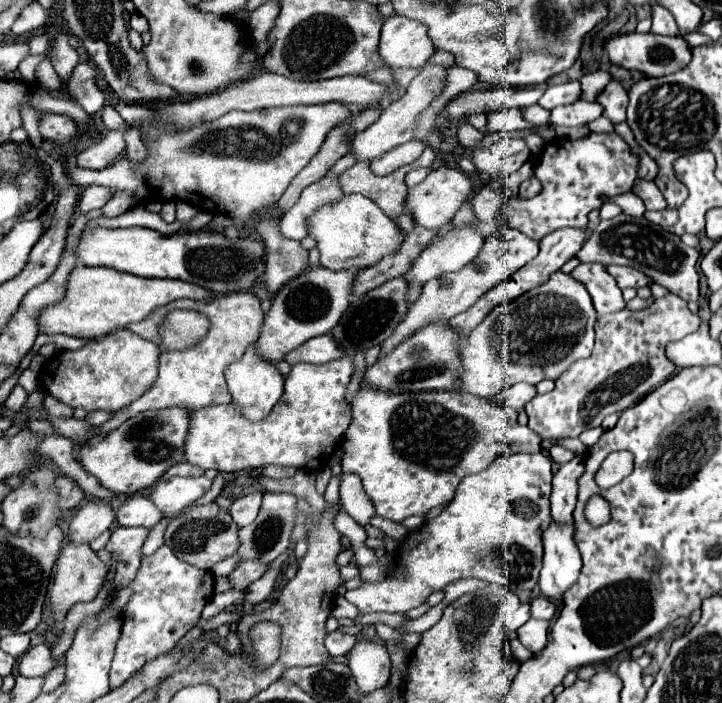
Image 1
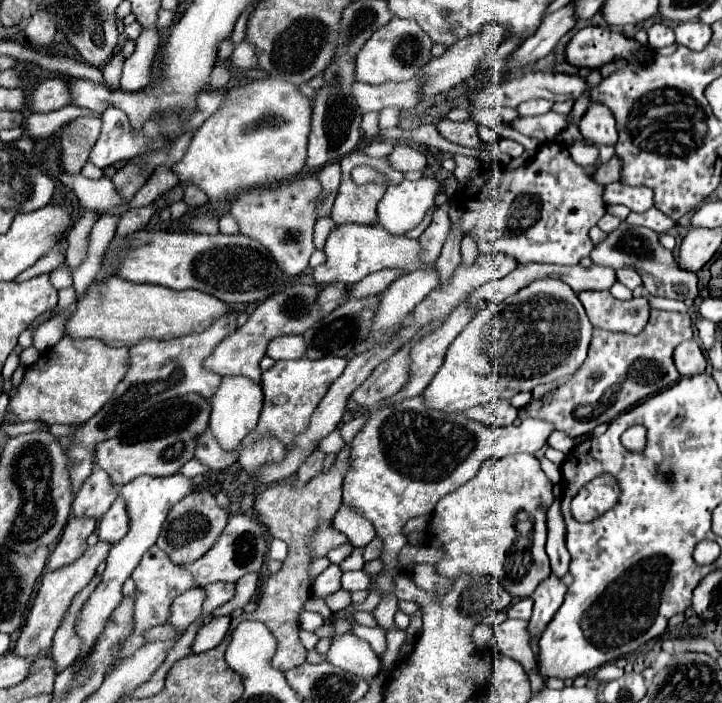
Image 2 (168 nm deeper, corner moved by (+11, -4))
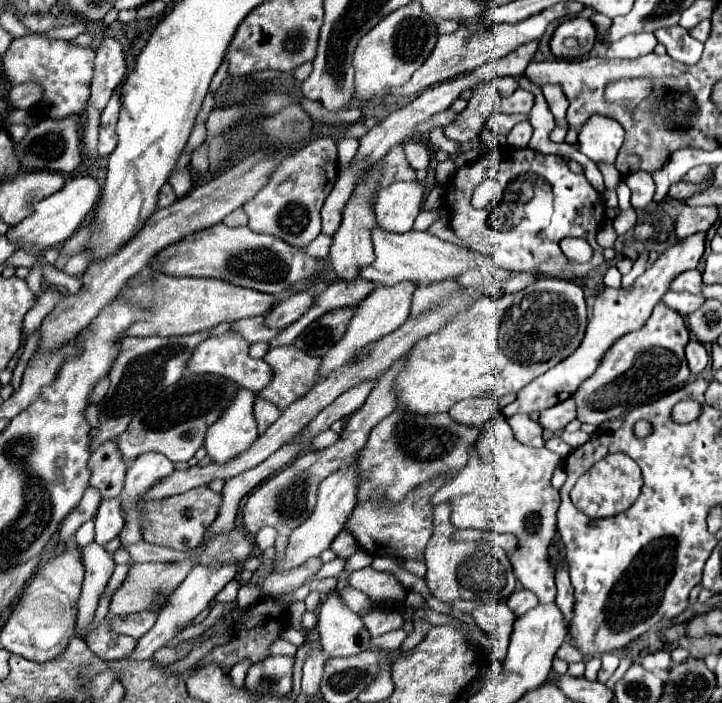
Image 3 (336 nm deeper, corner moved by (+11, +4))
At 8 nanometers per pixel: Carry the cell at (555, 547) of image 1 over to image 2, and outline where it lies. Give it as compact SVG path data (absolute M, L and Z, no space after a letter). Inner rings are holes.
M553 574L549 576L549 580L541 582L537 592L533 592L531 598L535 600L535 608L533 608L533 616L527 624L531 642L541 638L547 624L553 620L555 612L561 608L565 592L567 592L567 584L557 580L557 576L553 576Z

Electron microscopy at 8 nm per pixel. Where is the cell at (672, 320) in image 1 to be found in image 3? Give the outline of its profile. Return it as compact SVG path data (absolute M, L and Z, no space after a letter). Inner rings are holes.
M661 300L647 324L637 332L621 336L621 340L601 358L597 374L589 376L589 380L569 398L577 404L577 420L599 426L603 420L621 418L637 404L647 404L683 386L691 378L683 352L687 342L689 328L685 326L685 318Z

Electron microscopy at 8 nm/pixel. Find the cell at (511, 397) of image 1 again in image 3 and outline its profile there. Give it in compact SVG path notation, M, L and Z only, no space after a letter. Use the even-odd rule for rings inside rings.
M469 398L469 400L457 402L449 410L449 416L461 424L483 426L485 422L489 422L495 416L495 412L497 412L495 400L491 400L491 398Z

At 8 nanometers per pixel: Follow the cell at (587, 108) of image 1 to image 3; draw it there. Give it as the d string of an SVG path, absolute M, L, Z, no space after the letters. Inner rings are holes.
M495 112L487 120L487 126L493 128L493 132L499 134L499 136L507 136L511 132L511 128L517 126L519 122L523 122L523 120L529 120L529 116L527 114L503 114L503 112Z

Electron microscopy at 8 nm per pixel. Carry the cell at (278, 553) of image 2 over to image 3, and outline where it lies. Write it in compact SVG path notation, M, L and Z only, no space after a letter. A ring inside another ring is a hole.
M261 528L259 532L257 532L257 536L255 536L255 540L257 540L257 548L259 550L267 550L267 548L271 548L273 544L275 544L275 538L277 538L277 530L275 528Z

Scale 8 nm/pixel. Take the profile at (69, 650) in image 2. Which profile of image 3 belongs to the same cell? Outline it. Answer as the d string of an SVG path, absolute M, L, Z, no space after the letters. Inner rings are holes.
M95 542L83 546L83 564L85 564L85 582L83 582L79 602L77 602L75 636L81 636L83 630L89 628L89 624L93 622L97 600L103 594L107 580L111 578L113 568L115 568L113 558Z

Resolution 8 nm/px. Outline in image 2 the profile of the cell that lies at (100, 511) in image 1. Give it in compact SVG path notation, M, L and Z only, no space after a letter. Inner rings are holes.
M95 466L91 476L83 482L73 500L73 516L89 516L99 520L109 506L119 496L119 490L111 482L109 474L103 468Z

